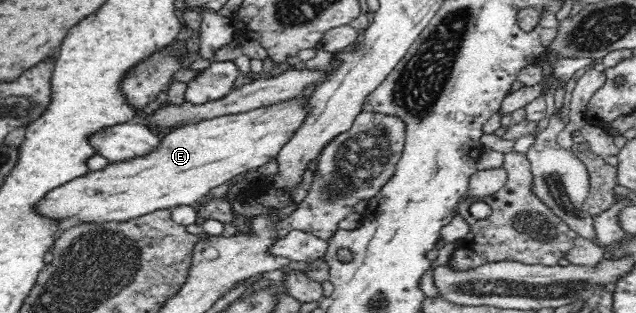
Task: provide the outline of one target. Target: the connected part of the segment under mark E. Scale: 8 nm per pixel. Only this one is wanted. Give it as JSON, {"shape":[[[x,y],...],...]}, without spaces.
{"shape":[[[298,95],[290,101],[282,101],[268,107],[254,108],[244,113],[223,115],[174,128],[159,139],[160,145],[154,148],[152,153],[138,159],[128,159],[126,163],[110,162],[110,165],[100,171],[90,170],[88,175],[72,179],[62,187],[56,187],[40,199],[40,203],[36,203],[36,214],[52,218],[56,222],[76,219],[79,224],[123,223],[157,210],[168,210],[181,205],[192,206],[215,187],[277,159],[282,147],[302,125],[308,108],[309,99],[303,99],[302,102],[302,95]]]}

